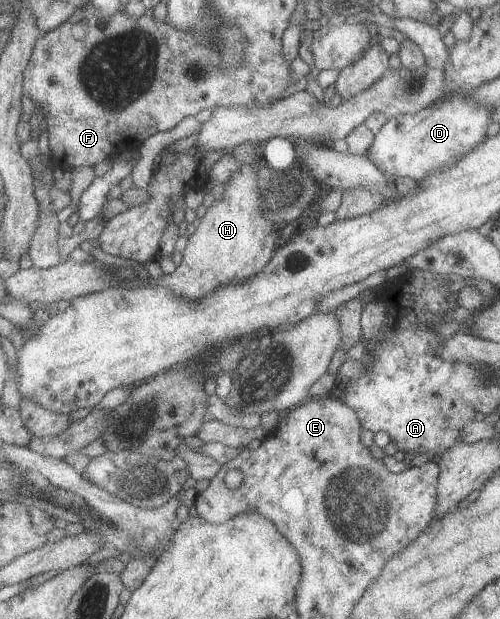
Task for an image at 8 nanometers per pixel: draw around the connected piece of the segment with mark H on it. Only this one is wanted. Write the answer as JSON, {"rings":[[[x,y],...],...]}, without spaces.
{"rings":[[[238,164],[239,168],[224,182],[221,198],[209,201],[196,231],[188,237],[180,265],[171,274],[160,275],[156,280],[157,285],[170,287],[188,301],[200,301],[214,293],[214,289],[230,283],[244,283],[260,273],[273,257],[276,231],[272,233],[272,223],[260,209],[258,170],[254,165]]]}

